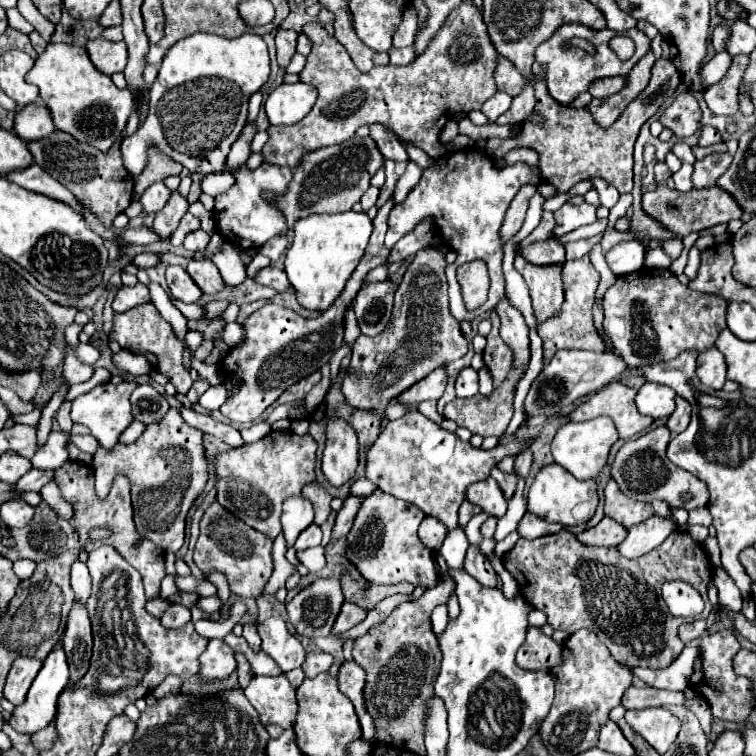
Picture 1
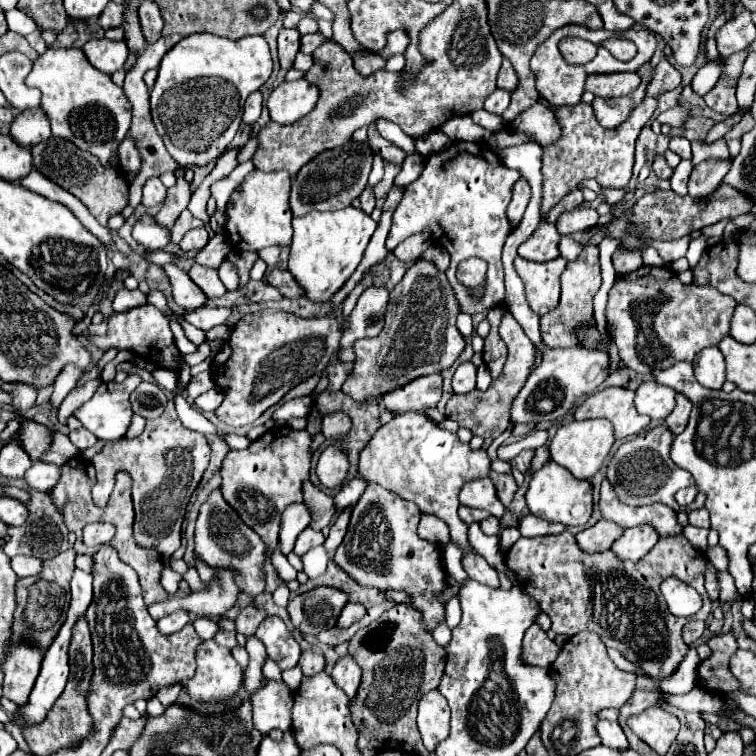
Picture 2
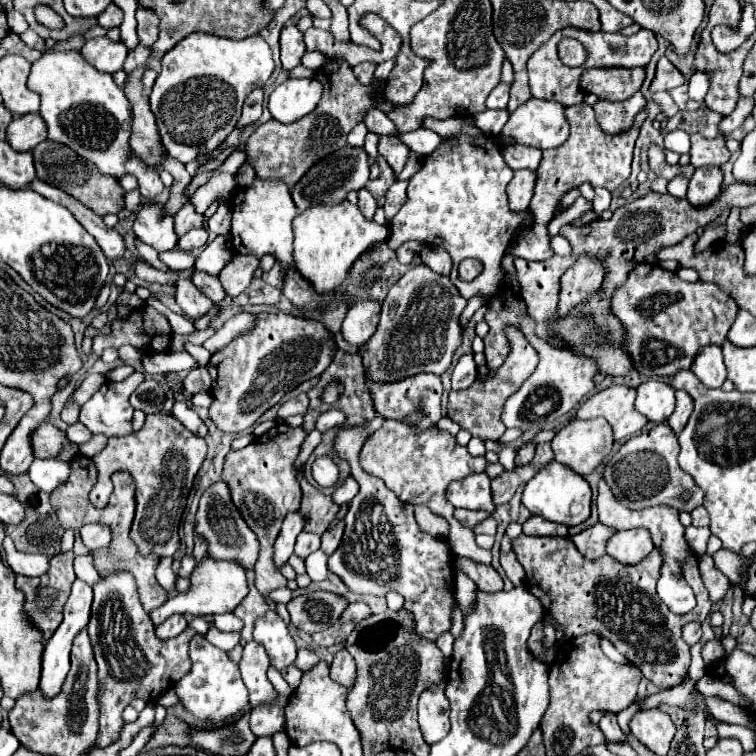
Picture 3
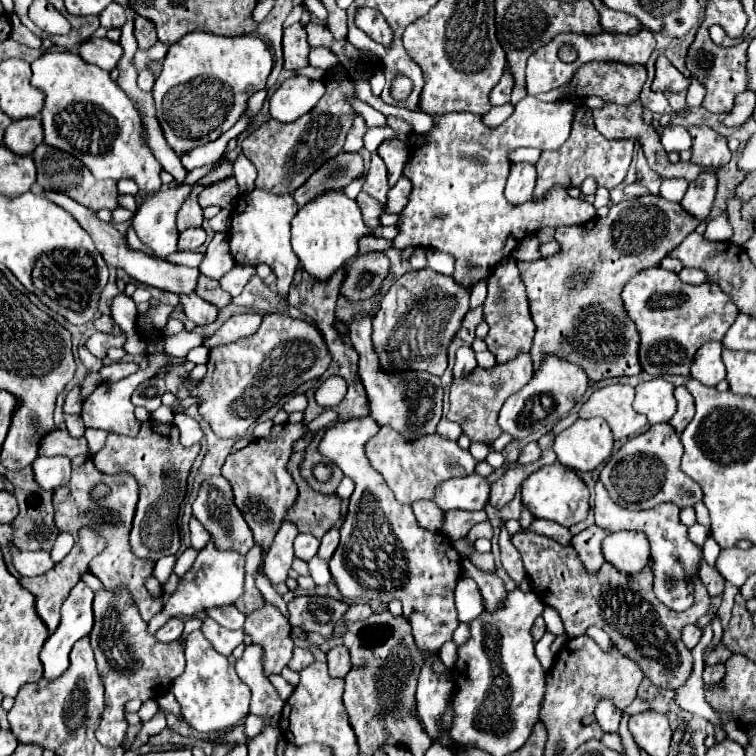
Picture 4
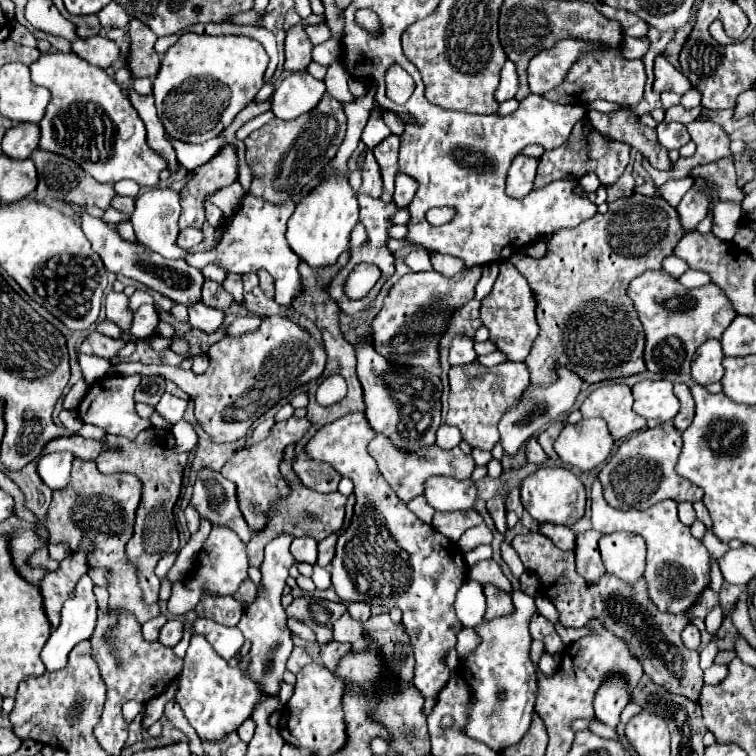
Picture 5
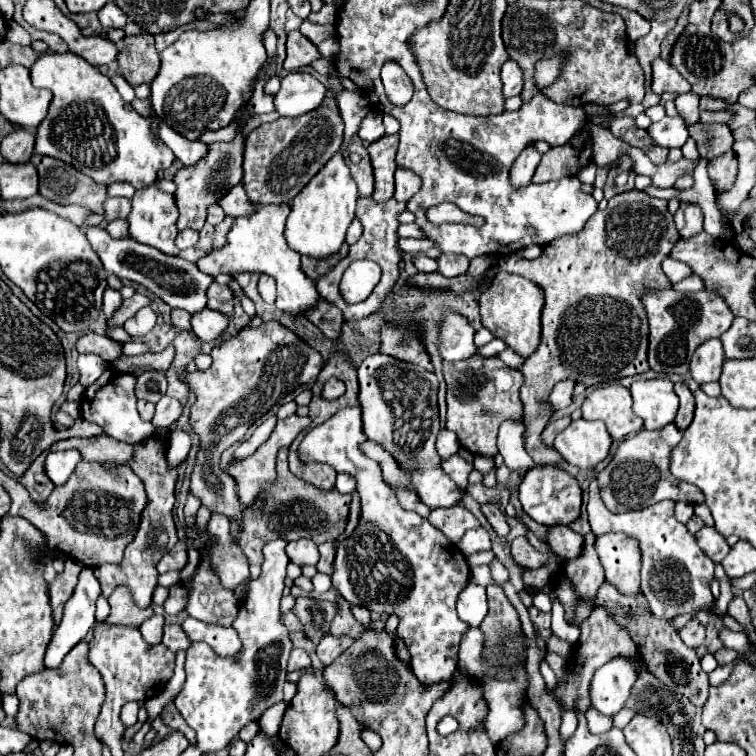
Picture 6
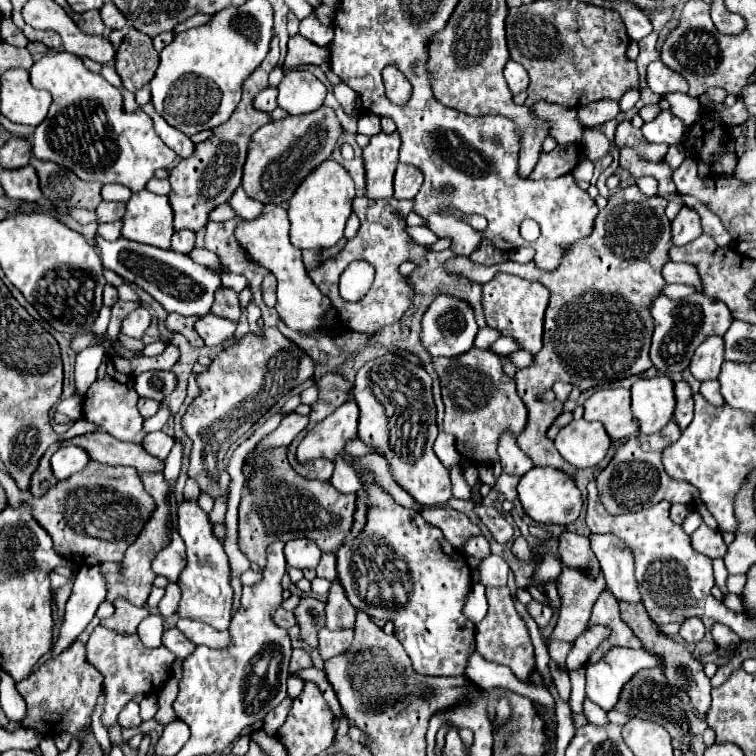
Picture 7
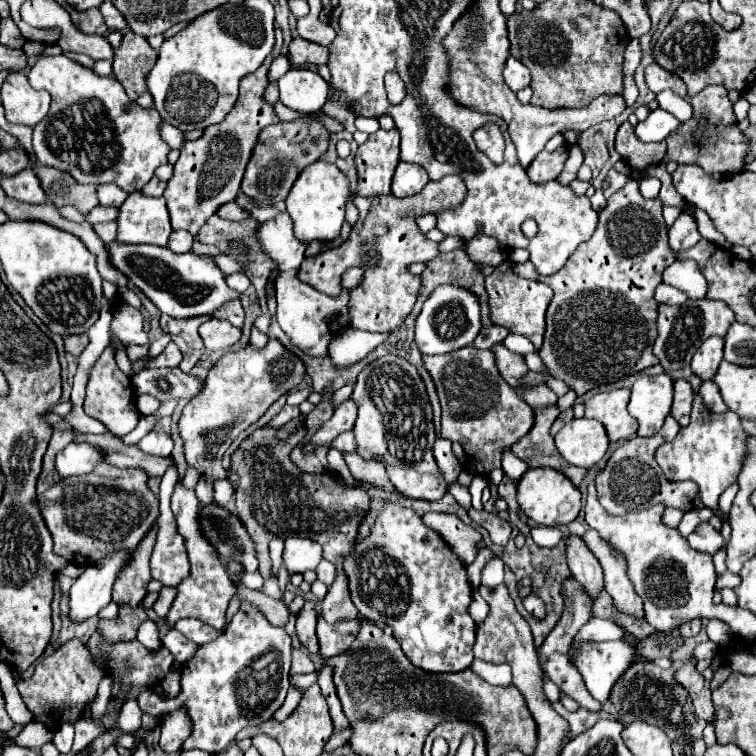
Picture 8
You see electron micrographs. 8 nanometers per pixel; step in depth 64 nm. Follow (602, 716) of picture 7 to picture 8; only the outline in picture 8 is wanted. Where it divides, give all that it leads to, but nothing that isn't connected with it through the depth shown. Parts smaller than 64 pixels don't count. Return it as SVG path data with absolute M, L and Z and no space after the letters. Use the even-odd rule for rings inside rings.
M554 652L554 656L548 656L546 672L548 672L548 676L556 682L556 686L558 686L560 690L564 690L568 696L572 696L572 698L580 704L580 708L586 708L586 710L590 710L590 712L600 712L600 710L602 710L602 704L596 702L596 700L588 694L588 690L584 688L580 672L568 662L566 654Z

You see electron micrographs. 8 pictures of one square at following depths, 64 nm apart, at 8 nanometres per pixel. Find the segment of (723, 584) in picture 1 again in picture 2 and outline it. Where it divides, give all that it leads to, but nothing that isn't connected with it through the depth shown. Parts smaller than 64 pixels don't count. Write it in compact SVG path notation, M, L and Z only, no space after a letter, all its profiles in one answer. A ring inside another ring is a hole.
M718 572L718 578L720 578L720 606L724 604L734 604L736 598L740 596L736 586L734 586L734 580L732 576L728 576L728 572Z

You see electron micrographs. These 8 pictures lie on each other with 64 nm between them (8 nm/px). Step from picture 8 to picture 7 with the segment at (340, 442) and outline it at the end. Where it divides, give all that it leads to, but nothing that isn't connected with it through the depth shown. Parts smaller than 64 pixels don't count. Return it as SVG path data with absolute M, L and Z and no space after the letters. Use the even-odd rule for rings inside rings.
M352 440L350 444L348 444L348 448L346 448L350 454L354 454L354 456L366 456L366 454L376 454L376 450L374 448L368 448L362 440Z

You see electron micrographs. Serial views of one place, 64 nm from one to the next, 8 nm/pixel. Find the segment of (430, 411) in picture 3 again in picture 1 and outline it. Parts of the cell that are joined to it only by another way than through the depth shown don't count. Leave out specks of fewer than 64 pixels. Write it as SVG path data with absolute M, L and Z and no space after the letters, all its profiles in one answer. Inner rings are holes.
M440 366L436 370L432 370L426 378L422 378L420 382L416 382L410 390L406 390L404 394L400 394L396 398L396 402L404 402L404 404L420 404L424 400L438 400L444 394L448 382L448 374L446 374L446 366Z

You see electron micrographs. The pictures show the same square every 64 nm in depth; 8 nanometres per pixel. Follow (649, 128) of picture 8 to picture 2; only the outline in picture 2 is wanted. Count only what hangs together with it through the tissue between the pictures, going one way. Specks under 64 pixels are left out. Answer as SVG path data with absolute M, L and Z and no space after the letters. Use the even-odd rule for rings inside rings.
M684 136L670 138L670 150L676 152L680 158L686 158L686 160L692 158L692 154L690 154L690 142Z

